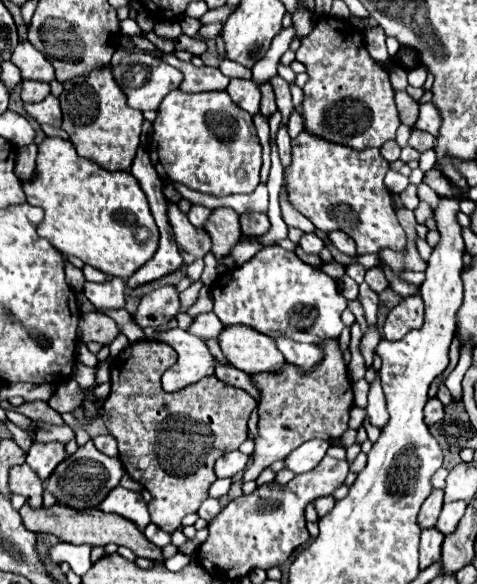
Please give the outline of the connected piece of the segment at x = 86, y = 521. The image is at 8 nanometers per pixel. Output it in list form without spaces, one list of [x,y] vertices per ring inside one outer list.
[[[24,504],[20,508],[20,516],[24,520],[24,526],[30,532],[48,532],[58,536],[62,542],[70,542],[70,544],[90,544],[90,546],[106,546],[110,542],[118,544],[118,546],[126,546],[130,548],[136,556],[144,556],[148,560],[154,562],[164,562],[162,550],[158,546],[154,546],[152,542],[148,542],[148,538],[136,528],[136,524],[128,524],[128,520],[124,520],[122,516],[112,516],[112,514],[104,514],[98,508],[90,508],[90,510],[74,510],[62,504],[54,504],[50,508],[32,508],[28,504]]]

